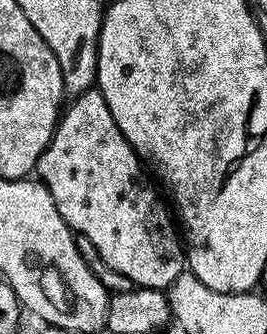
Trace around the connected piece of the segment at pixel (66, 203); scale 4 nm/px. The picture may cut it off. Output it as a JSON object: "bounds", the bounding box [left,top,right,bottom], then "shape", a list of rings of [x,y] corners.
{"bounds":[36,89,187,289],"shape":[[[90,89],[76,96],[72,102],[70,107],[68,104],[64,108],[49,147],[39,157],[36,174],[40,182],[51,193],[67,226],[77,235],[88,237],[91,245],[99,249],[99,257],[103,257],[103,261],[107,261],[115,273],[131,277],[134,285],[139,287],[167,289],[187,267],[183,239],[175,226],[170,208],[161,204],[161,199],[153,188],[154,180],[141,172],[142,160],[133,152],[127,137],[119,133],[119,125],[115,125],[115,117],[111,117],[111,109],[107,109],[107,101],[103,101],[101,92]]]}

